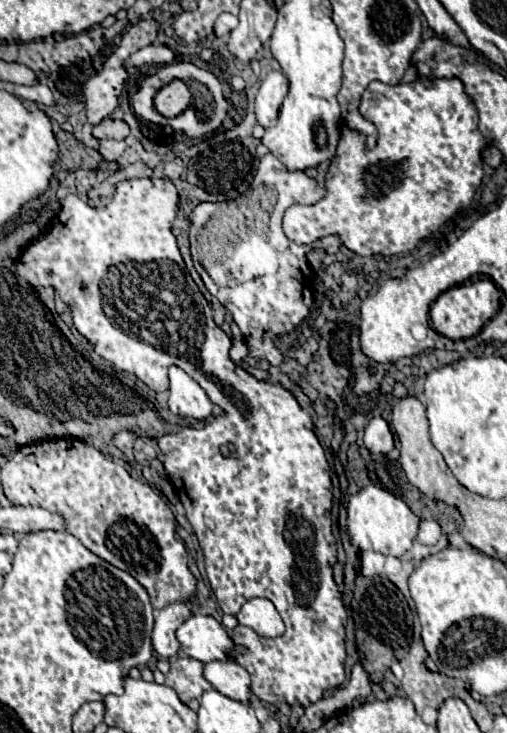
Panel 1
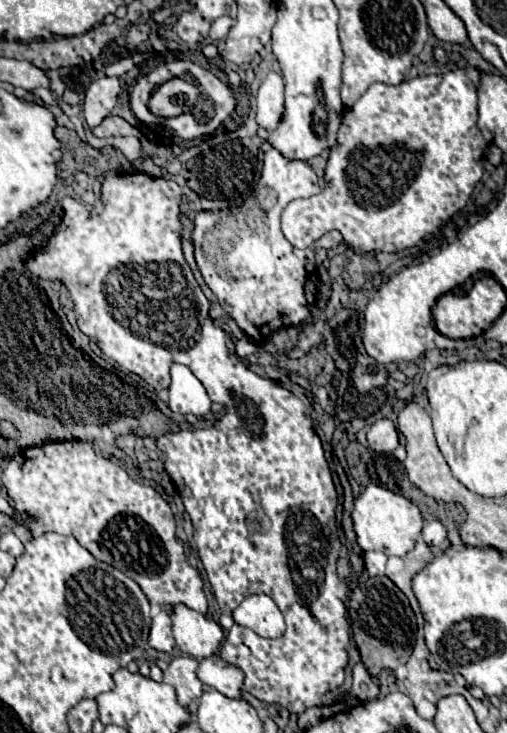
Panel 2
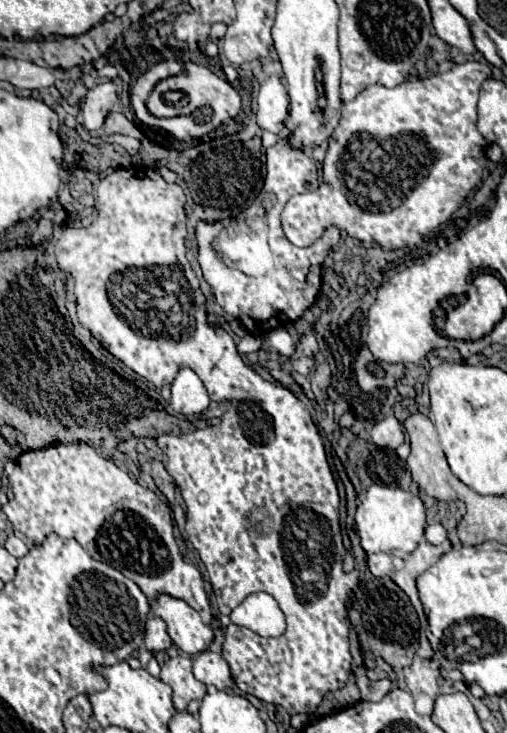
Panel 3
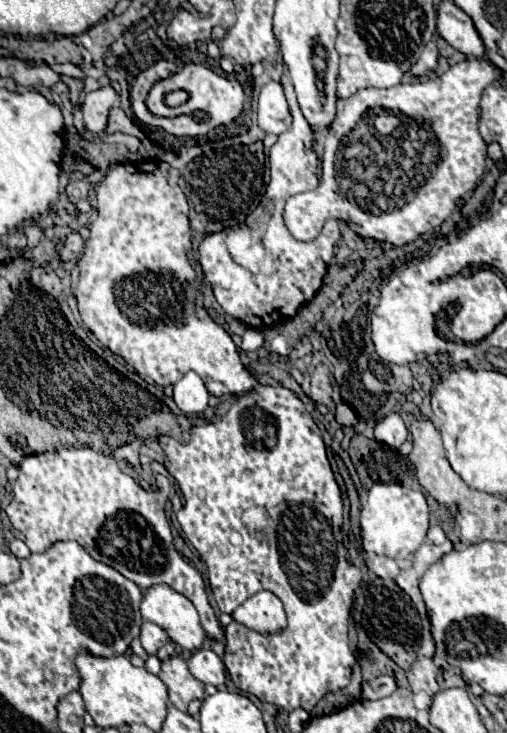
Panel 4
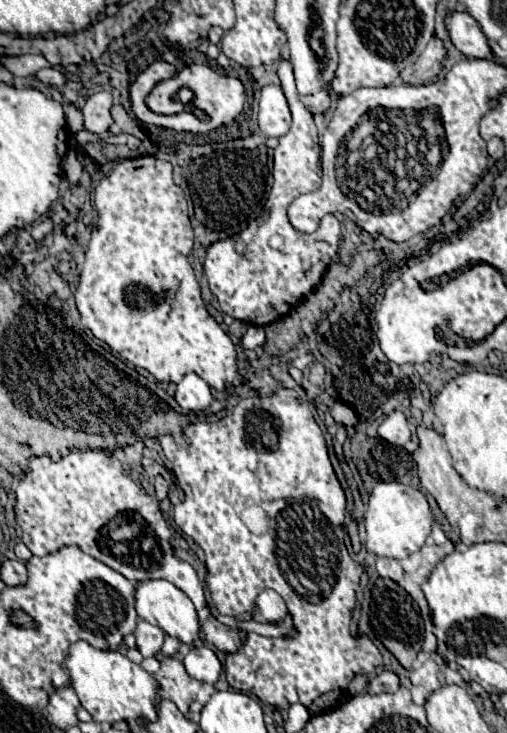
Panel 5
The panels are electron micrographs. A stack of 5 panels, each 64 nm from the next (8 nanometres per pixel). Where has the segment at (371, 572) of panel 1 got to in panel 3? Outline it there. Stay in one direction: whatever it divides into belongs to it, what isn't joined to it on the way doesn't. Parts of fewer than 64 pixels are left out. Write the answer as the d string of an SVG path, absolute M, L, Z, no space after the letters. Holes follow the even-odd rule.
M370 554L368 556L368 568L374 576L388 576L392 568L392 558L388 554Z

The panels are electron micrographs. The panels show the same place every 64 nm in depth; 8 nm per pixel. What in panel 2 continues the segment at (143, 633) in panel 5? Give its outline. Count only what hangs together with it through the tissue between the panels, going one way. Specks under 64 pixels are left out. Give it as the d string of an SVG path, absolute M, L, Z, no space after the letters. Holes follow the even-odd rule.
M162 608L150 624L150 636L148 636L148 646L158 650L158 652L172 652L174 650L174 640L172 640L172 624L170 624L170 614L166 608Z

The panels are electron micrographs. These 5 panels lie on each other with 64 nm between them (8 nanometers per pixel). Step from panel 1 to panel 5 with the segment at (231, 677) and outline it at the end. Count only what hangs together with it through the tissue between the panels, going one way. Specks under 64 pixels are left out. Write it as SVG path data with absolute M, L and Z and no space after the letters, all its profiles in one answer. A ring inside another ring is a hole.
M196 644L188 650L184 656L184 668L192 678L208 684L214 684L222 672L222 664L216 654L202 644Z

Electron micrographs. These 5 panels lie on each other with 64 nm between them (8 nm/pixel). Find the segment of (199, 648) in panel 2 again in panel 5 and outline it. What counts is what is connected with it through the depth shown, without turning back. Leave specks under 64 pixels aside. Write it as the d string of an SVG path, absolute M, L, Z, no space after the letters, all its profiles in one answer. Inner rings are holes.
M166 580L136 582L136 612L138 612L138 618L162 628L166 634L178 638L182 644L194 644L200 638L198 616L192 600L180 588L176 588Z

